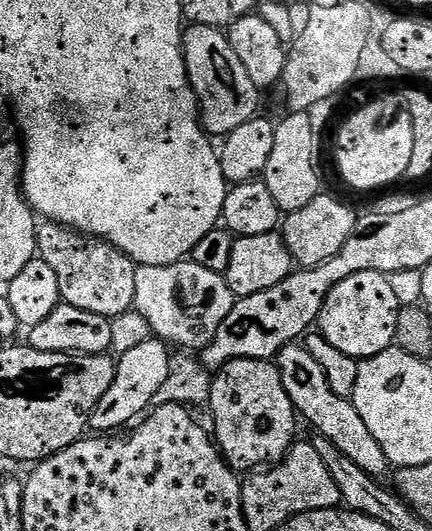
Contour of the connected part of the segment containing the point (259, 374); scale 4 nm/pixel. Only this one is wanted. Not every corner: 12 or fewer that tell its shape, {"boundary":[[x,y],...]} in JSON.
{"boundary":[[266,358],[215,371],[206,402],[229,466],[282,462],[298,415]]}

